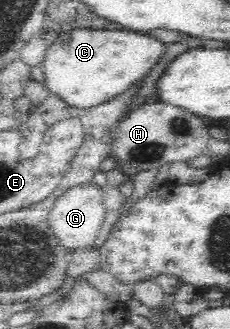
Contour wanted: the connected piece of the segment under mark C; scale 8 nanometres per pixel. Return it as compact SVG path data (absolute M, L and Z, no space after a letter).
M120 28L112 30L98 30L98 29L76 29L68 30L58 34L54 44L47 48L46 53L44 54L44 61L40 64L40 68L44 70L44 88L50 91L50 94L60 97L66 105L77 108L78 110L89 109L103 102L114 98L114 96L125 92L127 89L130 89L130 86L133 86L137 81L142 81L145 77L149 75L151 70L155 65L160 61L161 57L165 54L165 44L162 41L158 41L157 37L151 36L150 34L137 33L132 31L122 31Z

